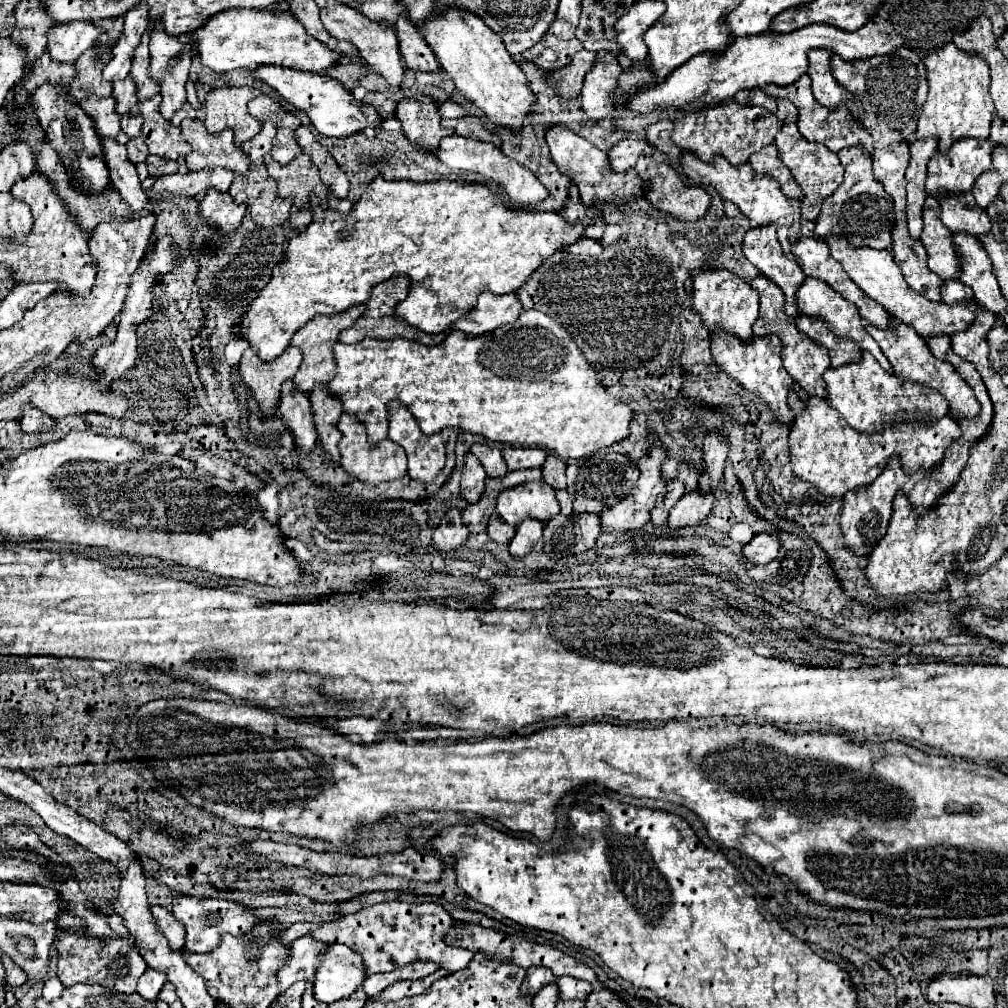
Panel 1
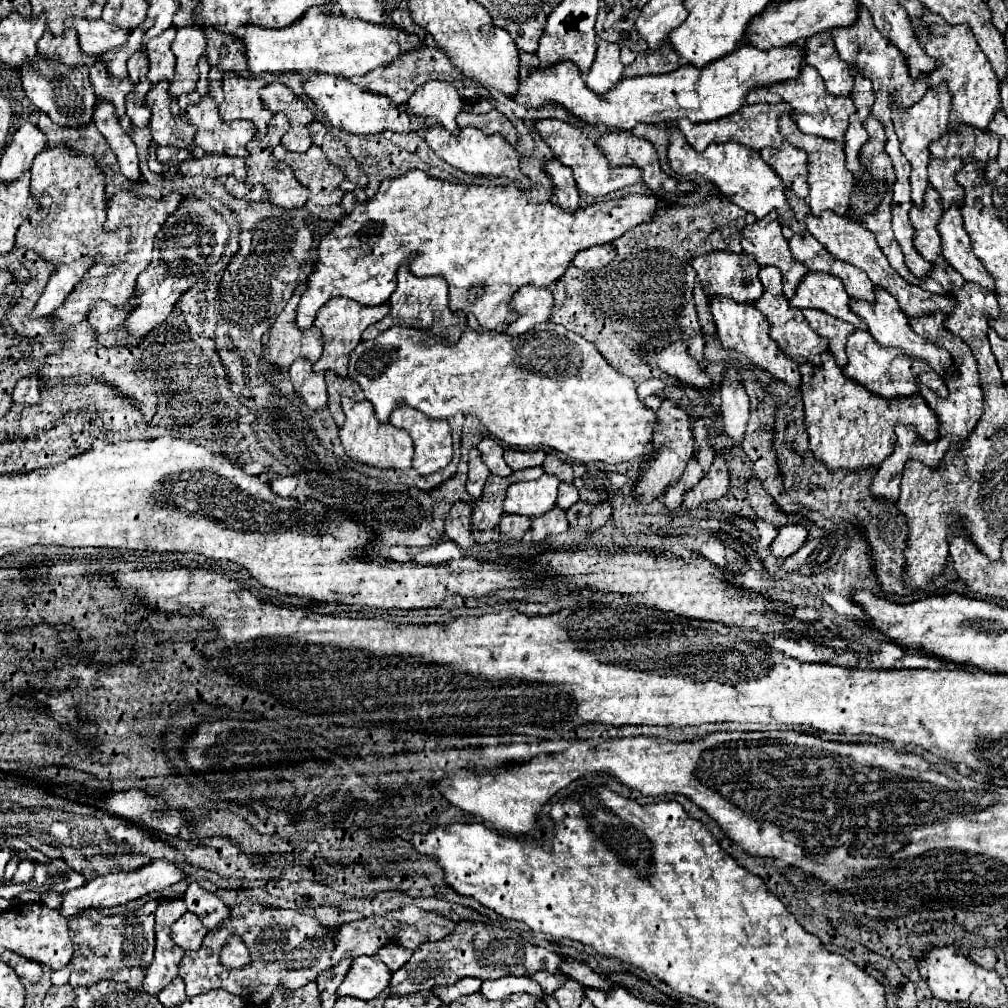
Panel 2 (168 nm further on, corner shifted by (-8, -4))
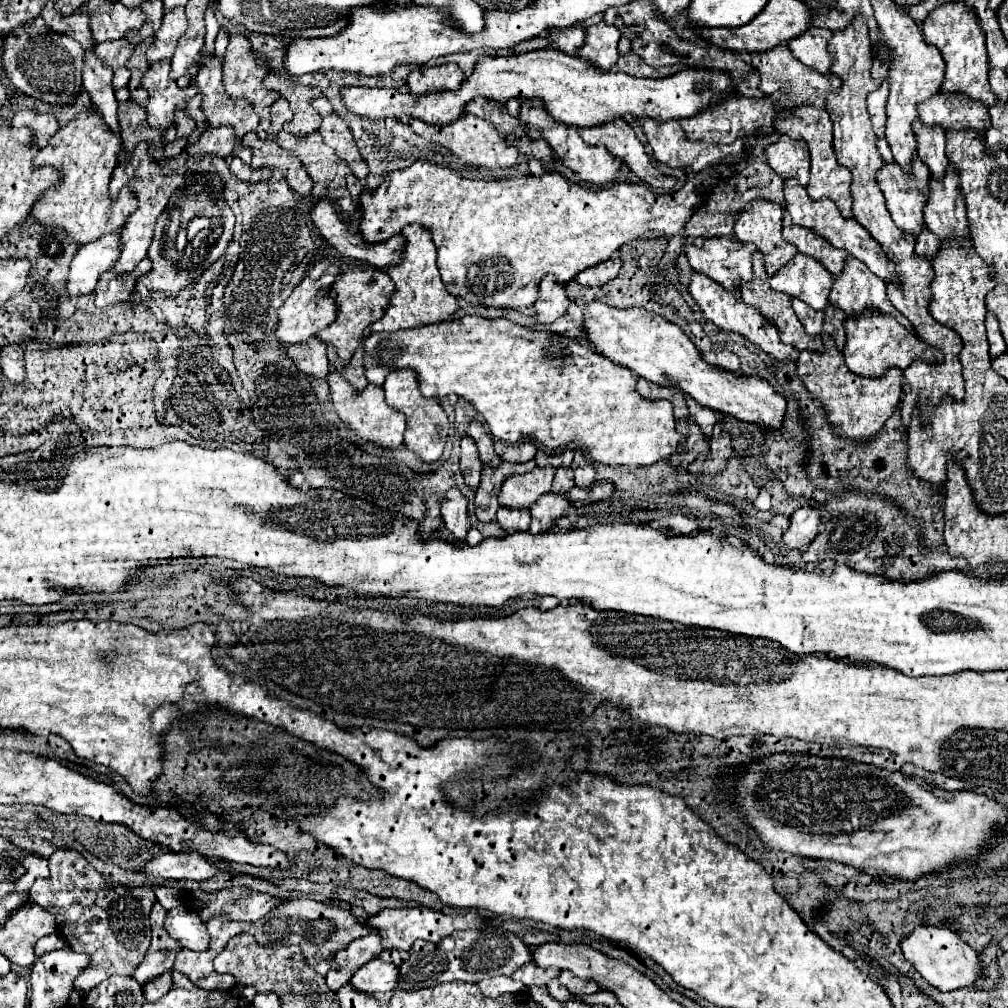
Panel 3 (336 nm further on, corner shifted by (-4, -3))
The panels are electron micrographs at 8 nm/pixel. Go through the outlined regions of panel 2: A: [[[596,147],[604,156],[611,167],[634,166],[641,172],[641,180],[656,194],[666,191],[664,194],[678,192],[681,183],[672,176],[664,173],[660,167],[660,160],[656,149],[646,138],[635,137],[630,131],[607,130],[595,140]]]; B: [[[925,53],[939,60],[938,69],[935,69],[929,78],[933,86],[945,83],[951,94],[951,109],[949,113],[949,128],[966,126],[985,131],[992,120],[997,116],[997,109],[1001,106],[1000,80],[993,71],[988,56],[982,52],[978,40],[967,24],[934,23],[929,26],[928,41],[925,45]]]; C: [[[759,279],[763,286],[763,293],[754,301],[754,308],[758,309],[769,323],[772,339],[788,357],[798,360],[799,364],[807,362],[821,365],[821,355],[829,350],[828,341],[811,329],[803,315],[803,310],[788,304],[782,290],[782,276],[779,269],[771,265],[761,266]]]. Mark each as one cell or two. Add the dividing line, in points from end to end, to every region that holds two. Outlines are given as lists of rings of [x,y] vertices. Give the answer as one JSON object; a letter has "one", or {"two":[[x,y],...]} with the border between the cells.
{"A":"one","B":"one","C":"one"}

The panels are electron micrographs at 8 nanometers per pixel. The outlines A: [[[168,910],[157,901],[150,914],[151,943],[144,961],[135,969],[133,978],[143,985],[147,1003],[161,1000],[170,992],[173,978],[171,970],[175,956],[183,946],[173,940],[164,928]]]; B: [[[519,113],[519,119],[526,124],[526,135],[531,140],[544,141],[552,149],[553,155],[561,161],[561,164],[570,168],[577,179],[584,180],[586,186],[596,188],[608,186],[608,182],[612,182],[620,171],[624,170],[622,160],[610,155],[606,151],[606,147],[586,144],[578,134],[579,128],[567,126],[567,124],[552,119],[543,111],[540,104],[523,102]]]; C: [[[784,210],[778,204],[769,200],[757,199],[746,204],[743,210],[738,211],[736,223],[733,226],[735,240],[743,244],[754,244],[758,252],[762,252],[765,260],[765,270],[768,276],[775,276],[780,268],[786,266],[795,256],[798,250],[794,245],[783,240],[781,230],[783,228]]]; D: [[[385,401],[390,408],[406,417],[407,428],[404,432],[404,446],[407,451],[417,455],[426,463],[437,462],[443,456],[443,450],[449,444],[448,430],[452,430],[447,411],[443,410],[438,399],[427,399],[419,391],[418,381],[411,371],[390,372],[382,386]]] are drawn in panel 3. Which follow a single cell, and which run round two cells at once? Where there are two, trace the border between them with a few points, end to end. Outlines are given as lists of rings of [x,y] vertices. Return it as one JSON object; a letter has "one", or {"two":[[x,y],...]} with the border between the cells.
{"A":{"two":[[170,972],[166,971],[143,985]]},"B":"one","C":"one","D":"one"}

